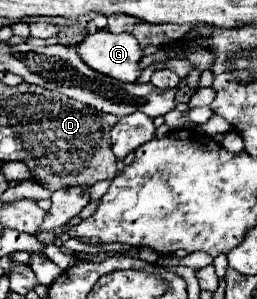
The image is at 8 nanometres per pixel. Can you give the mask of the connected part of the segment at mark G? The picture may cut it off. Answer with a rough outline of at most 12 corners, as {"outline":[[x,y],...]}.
{"outline":[[99,30],[77,44],[89,68],[135,84],[143,48]]}

